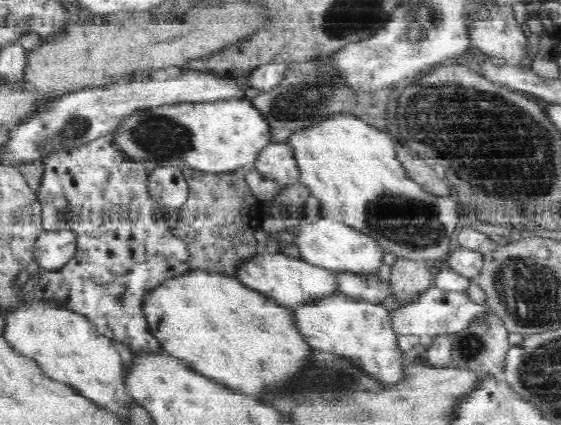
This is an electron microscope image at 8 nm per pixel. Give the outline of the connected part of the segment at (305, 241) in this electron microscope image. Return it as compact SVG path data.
M328 218L318 224L304 223L298 232L298 248L301 257L309 264L324 267L338 273L357 274L357 276L377 275L384 263L385 250L376 240L356 231L354 227L332 222Z

